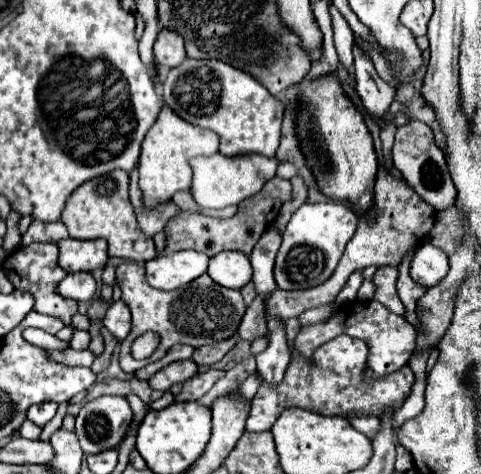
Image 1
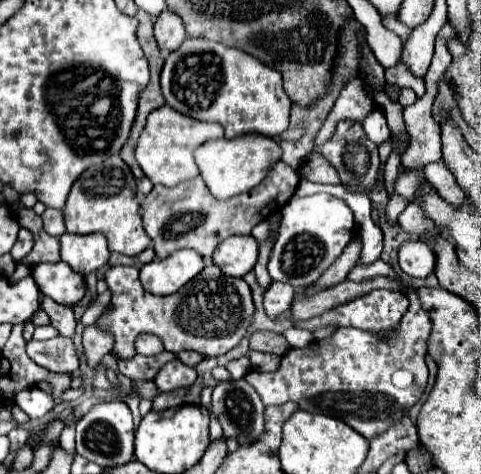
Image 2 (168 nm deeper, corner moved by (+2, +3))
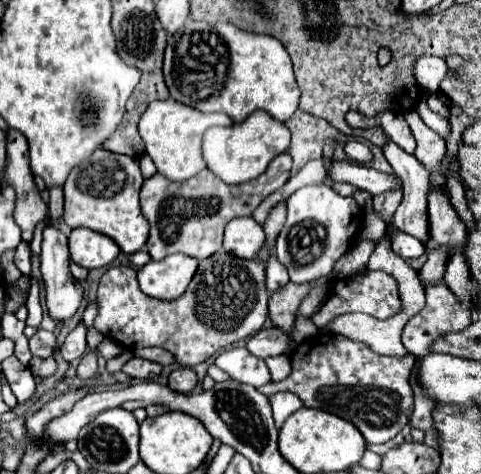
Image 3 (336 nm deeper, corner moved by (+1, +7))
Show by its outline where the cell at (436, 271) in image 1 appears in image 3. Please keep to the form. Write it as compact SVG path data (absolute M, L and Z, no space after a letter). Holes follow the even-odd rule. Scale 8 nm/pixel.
M397 231L391 239L391 251L403 259L417 259L425 253L425 247L411 235Z

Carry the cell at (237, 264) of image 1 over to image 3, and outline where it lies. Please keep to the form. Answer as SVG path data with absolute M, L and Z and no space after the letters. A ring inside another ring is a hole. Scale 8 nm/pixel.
M237 217L227 223L223 247L237 257L251 259L257 257L257 251L263 247L263 241L263 227L253 217Z

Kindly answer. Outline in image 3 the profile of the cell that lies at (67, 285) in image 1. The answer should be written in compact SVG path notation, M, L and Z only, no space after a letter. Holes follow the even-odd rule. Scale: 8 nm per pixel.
M47 225L43 229L43 251L41 251L41 273L43 273L43 283L47 289L47 309L51 319L55 321L67 321L75 315L79 309L81 297L83 297L83 287L79 281L71 275L69 271L69 249L67 249L67 235L61 233L55 225Z

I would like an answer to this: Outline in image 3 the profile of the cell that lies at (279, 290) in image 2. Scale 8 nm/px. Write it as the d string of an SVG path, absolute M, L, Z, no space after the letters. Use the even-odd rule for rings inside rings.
M271 251L271 257L267 259L267 289L273 293L279 287L283 287L289 281L287 269L277 261L277 255Z

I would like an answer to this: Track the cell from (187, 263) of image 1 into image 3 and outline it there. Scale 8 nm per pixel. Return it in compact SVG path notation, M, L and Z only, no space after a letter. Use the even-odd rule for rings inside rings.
M179 253L163 261L151 261L137 271L139 287L153 299L173 301L185 293L197 265L199 261L193 257L183 257Z

